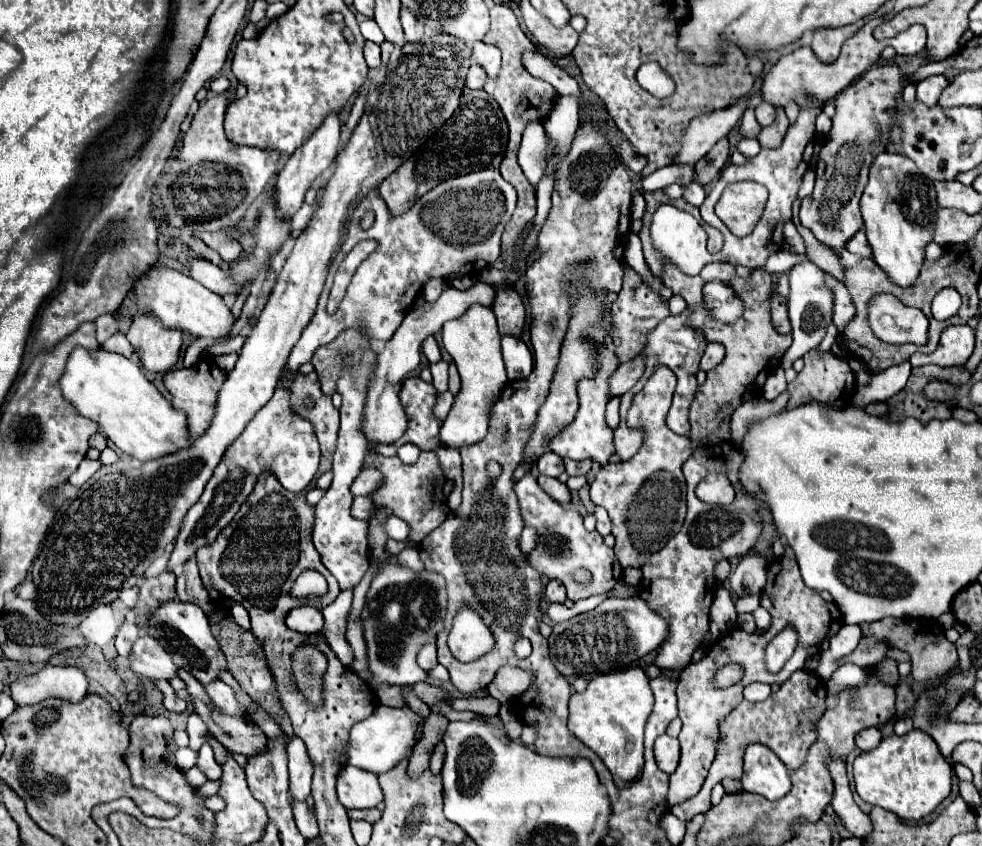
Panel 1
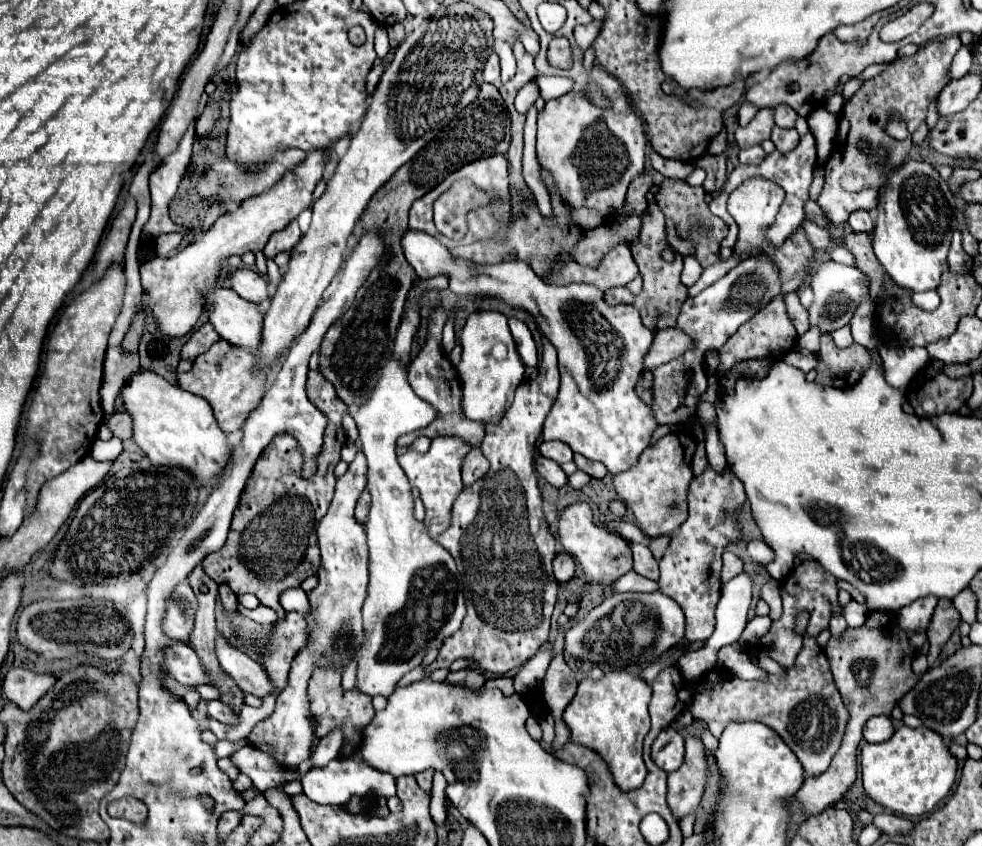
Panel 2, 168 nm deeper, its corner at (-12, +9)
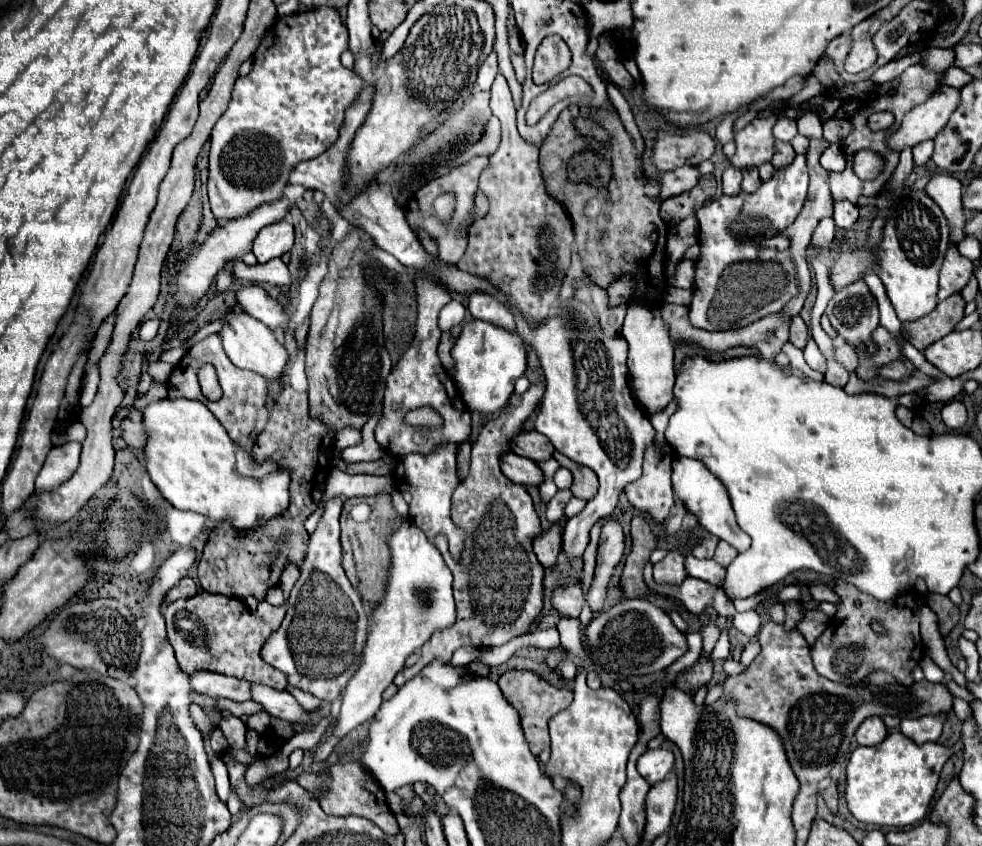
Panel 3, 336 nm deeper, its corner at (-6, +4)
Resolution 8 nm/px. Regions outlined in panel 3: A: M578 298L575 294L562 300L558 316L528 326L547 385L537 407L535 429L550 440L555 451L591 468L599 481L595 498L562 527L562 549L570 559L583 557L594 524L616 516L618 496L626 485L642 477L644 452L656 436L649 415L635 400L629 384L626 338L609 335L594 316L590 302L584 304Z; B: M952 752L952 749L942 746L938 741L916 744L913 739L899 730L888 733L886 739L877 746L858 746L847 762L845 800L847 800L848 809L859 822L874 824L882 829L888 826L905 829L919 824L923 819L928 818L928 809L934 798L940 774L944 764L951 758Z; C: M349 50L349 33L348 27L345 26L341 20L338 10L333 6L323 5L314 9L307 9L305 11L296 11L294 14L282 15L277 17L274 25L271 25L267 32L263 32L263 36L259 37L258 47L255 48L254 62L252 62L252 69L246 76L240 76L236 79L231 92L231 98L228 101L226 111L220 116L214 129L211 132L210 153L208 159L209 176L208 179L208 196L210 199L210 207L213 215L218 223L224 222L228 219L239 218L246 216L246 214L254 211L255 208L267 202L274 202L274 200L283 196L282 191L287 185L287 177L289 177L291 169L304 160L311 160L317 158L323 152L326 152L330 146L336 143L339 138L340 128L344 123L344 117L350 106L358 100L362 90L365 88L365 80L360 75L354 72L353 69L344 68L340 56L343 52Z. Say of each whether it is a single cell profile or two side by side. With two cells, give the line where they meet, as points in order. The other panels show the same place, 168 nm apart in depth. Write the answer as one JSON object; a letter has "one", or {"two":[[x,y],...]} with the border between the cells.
{"A":"one","B":"one","C":"one"}

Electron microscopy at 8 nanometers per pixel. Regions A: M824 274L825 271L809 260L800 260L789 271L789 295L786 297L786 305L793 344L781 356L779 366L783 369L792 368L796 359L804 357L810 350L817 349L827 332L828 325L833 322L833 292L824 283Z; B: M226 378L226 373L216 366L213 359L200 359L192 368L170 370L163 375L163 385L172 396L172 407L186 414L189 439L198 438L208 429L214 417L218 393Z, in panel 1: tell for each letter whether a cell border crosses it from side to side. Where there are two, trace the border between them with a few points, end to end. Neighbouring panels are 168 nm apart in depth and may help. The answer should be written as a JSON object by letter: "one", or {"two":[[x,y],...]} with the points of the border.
{"A":"one","B":"one"}

